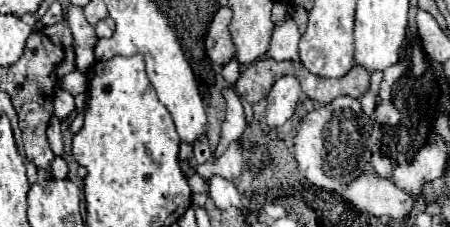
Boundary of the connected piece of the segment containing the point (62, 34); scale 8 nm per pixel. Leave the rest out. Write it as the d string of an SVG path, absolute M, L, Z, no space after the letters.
M60 21L58 25L44 27L44 33L46 33L46 37L50 37L50 41L54 41L54 45L58 45L62 49L68 49L74 45L74 37L72 37L66 21Z

